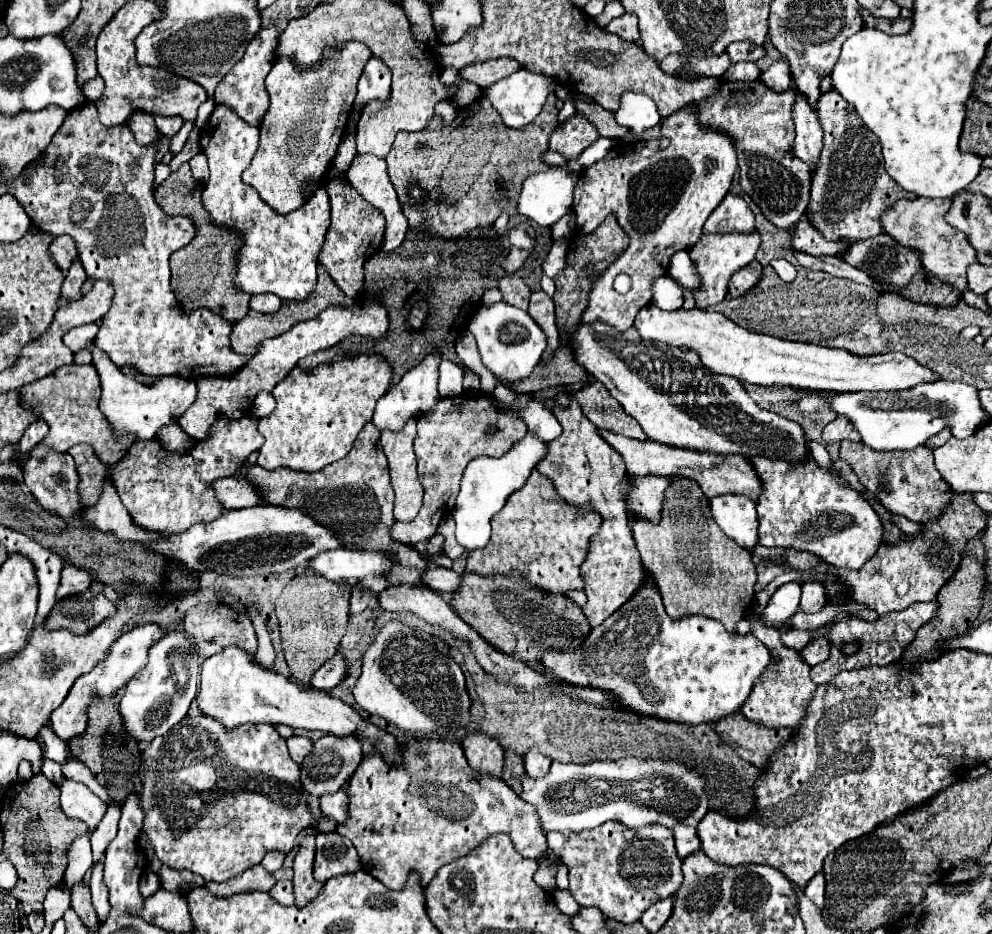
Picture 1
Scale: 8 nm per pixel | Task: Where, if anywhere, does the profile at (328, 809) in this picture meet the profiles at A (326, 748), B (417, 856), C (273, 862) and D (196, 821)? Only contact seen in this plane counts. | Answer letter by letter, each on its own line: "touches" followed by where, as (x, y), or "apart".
A: touches (330, 793)
B: touches (348, 808)
C: apart
D: touches (330, 818)

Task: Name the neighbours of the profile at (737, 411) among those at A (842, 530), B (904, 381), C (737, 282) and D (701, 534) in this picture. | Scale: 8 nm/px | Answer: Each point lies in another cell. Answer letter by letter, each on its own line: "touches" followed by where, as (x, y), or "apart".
A: touches (780, 458)
B: touches (688, 349)
C: apart
D: apart

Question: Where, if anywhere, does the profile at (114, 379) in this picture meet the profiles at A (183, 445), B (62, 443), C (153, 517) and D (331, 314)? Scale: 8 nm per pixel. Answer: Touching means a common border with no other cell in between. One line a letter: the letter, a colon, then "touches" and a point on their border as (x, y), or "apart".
A: touches (164, 425)
B: touches (103, 413)
C: touches (143, 441)
D: touches (192, 402)

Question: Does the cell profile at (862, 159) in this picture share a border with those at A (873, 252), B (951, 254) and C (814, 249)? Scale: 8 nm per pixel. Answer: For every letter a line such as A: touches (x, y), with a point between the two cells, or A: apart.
A: touches (865, 238)
B: touches (892, 206)
C: touches (821, 233)

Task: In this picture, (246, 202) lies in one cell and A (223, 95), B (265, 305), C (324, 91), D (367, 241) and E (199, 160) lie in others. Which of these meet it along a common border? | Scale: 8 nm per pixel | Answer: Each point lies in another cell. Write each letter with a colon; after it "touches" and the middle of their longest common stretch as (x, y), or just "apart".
A: touches (237, 114)
B: touches (268, 292)
C: touches (256, 189)
D: touches (329, 221)
E: touches (208, 165)

